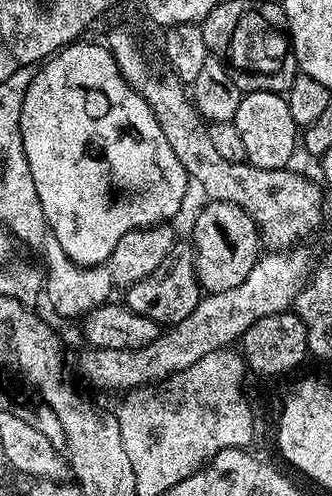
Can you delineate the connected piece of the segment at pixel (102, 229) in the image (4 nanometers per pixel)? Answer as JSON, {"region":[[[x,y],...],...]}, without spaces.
{"region":[[[74,42],[62,48],[60,52],[53,53],[48,60],[44,61],[30,75],[29,85],[25,91],[25,97],[23,98],[23,106],[21,107],[21,141],[23,142],[23,150],[27,154],[27,162],[29,163],[29,169],[31,170],[31,178],[35,182],[36,193],[39,194],[39,202],[43,206],[43,214],[45,215],[45,223],[48,231],[59,242],[59,246],[63,246],[63,250],[67,250],[67,258],[71,258],[77,264],[90,265],[90,264],[105,264],[108,261],[111,250],[115,250],[115,245],[118,244],[119,238],[123,238],[123,234],[127,234],[131,230],[136,228],[148,228],[150,226],[160,225],[162,222],[169,222],[169,219],[176,214],[181,208],[181,203],[185,200],[185,191],[191,187],[191,181],[189,175],[185,173],[185,170],[179,158],[175,158],[175,150],[171,150],[171,146],[167,142],[167,138],[163,138],[163,130],[159,130],[159,122],[155,122],[155,114],[147,106],[147,102],[143,97],[138,94],[128,82],[121,76],[119,66],[115,62],[115,58],[110,54],[108,47],[104,43],[101,44],[85,44],[86,42]]]}

